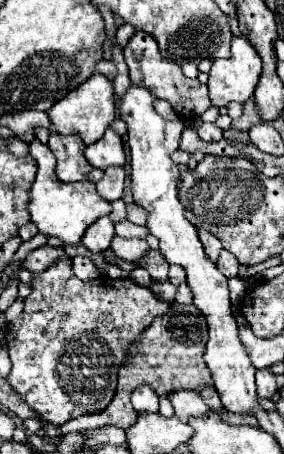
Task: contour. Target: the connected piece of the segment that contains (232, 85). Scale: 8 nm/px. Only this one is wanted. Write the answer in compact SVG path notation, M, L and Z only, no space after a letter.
M240 34L232 38L232 56L226 60L214 60L208 90L212 106L226 106L230 100L246 102L258 84L262 62L258 52Z

